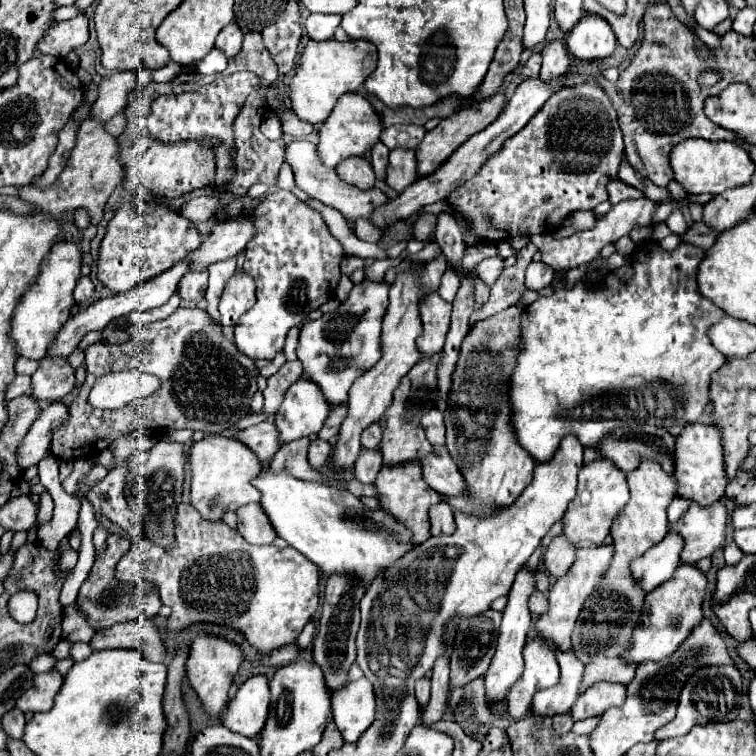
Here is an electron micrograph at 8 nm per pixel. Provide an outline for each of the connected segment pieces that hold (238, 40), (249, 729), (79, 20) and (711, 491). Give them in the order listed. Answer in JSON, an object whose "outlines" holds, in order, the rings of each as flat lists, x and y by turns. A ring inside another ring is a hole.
{"outlines":[[[236,23,226,25,220,35,216,37,216,47,226,55,226,57,234,57,240,47,242,47,242,31,240,27,236,27]],[[254,675,238,689,236,697,228,703,228,711,222,717,222,723,234,733,258,737,260,727,264,727,264,719,268,719,268,705,268,677]],[[78,15,74,19,54,23,54,27,50,27,46,35,40,39,38,49,46,55,62,59,68,55,68,51,84,45,86,41,88,41,88,19,84,15]],[[688,425,676,439,676,481,678,495,708,505,714,499,724,497,728,475,724,473,724,453,720,443,720,429,716,425]]]}

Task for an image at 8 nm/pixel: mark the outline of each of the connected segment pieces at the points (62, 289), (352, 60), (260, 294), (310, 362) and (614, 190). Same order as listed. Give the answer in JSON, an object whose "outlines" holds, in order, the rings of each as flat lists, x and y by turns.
{"outlines":[[[58,241,42,263,36,285,24,293,14,315,12,315,12,339,16,339,16,351,28,359,46,357,52,339,58,335,60,327,70,319,74,305,74,287,80,279,82,267,82,247,76,241]],[[310,39,302,53,296,75,290,81,290,99,292,99,294,113,312,125,322,123,330,115,330,111,336,105,336,101,340,99,340,95,354,93,364,85,366,77,372,71,372,65,364,63,366,55,374,57,376,47,362,39,346,41,346,43,340,43,334,39,328,39,328,41]],[[272,189,264,201,254,211,256,217,256,235,244,249,244,273,250,275,256,283,256,305,244,313,234,327,236,335,236,347,244,351,250,359,274,359,282,349,286,335,292,327,302,325,302,321,316,309,320,309,324,303,328,303,334,297,334,291,338,287,338,281,342,277,340,271,340,261,344,259,344,249,342,245,332,237,328,231,322,215,300,201,296,195,290,191,282,189]],[[362,281,334,313,302,327,298,343,298,359,304,363,302,379,318,383,330,405,346,403,352,383,380,361,380,333,388,307,388,289,390,285,384,281]],[[612,181,610,185,608,185,608,193,610,193,610,203,612,205,616,205,616,203,620,203,620,201,626,201,626,199,638,199,638,197,642,197,642,193,640,191,636,191,634,187,628,187,626,183,622,183,622,181]]]}

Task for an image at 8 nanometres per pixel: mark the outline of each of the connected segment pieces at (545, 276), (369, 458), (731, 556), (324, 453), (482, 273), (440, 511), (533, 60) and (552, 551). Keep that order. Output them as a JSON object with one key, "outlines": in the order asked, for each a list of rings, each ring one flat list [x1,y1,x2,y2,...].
{"outlines":[[[532,261,528,267,526,267,526,289,532,289,532,291,542,291,546,287,552,285,554,281,554,275,556,271,552,267,548,267,546,263,542,261]],[[362,449,360,457,356,459,354,463,354,473,356,473,356,479,360,483,366,483,366,485,374,485,376,481,376,475,382,467,382,459,380,459,380,453,376,451,368,451,368,449]],[[736,543,724,547,724,559,726,559,726,565,734,565,736,561,742,559,742,555,744,555,744,553,740,551,740,547,736,547]],[[314,439,310,443,310,449,308,449,308,461,312,467,320,469,324,467,328,461,330,461,330,455,332,455,332,445,328,441,322,441,322,439]],[[492,257,492,259,484,259,478,267,476,267,476,275,488,283,488,285,494,285,494,281,500,277,504,269,504,259,500,257]],[[446,501,430,507,430,523,432,523,432,537,440,537,440,535,452,535,456,531,454,525,454,513,450,509,450,505]],[[534,51,534,53,526,59,526,63,520,67,522,77,538,77,538,73,540,73,540,63,542,63,542,57,540,57,540,53]],[[558,535,552,539,552,543,546,549,544,565,552,577,560,577,570,569,574,559,576,559,576,545,568,543,564,535]]]}

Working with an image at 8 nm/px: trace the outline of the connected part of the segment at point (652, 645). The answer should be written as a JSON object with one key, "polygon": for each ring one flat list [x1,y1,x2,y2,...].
{"polygon":[[680,563,680,567,674,571,674,575,652,589,646,595,646,617,638,621,638,629,632,637,632,647,624,653,624,659,642,663,642,661,660,661,672,655,678,645,690,635,690,631,702,621,702,603,706,597,708,581,704,571,700,571,696,565]]}

